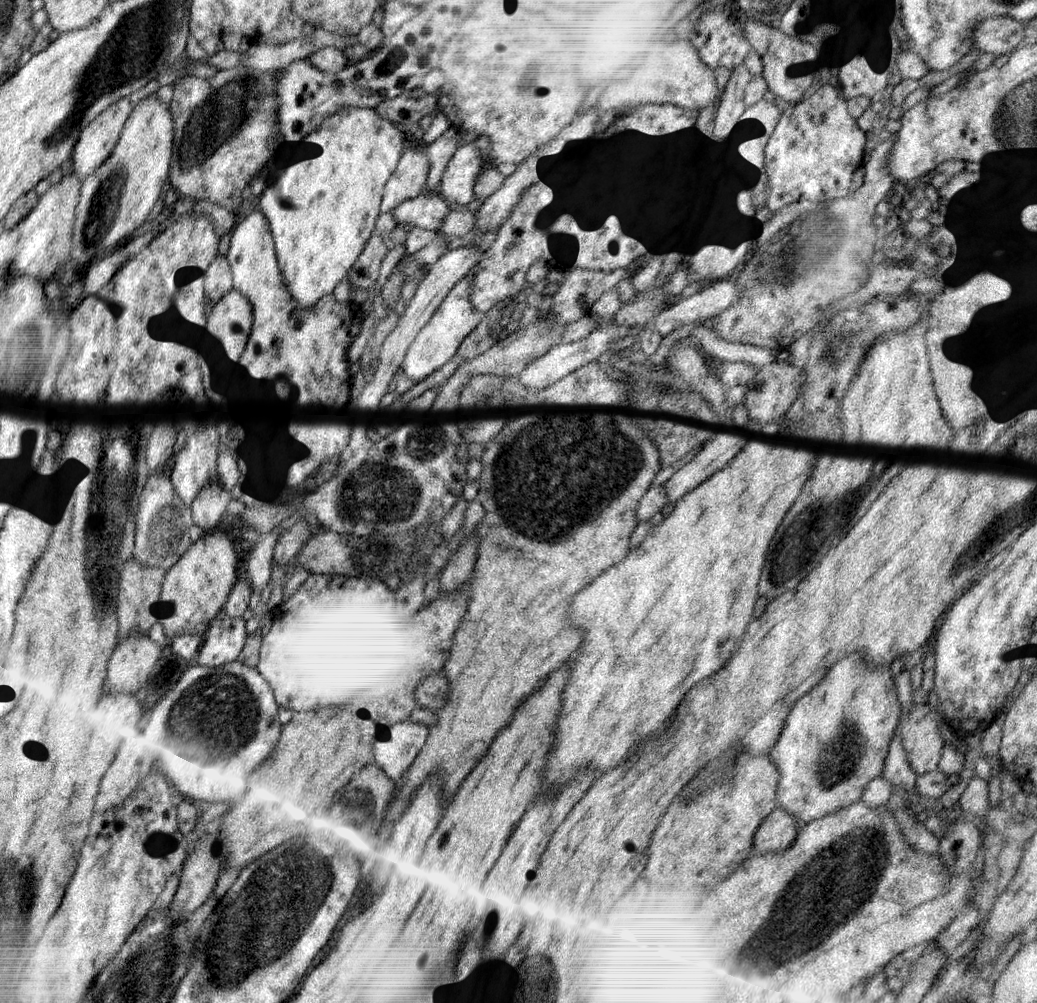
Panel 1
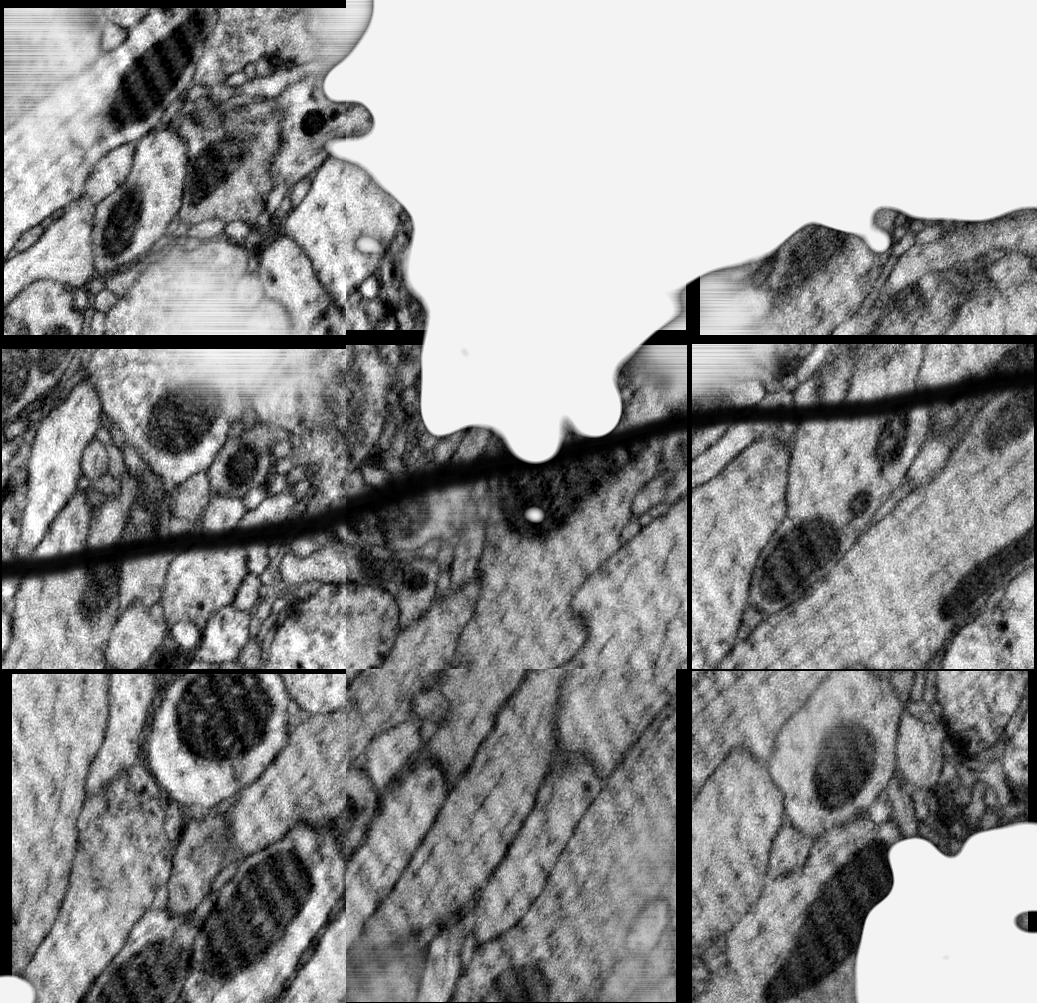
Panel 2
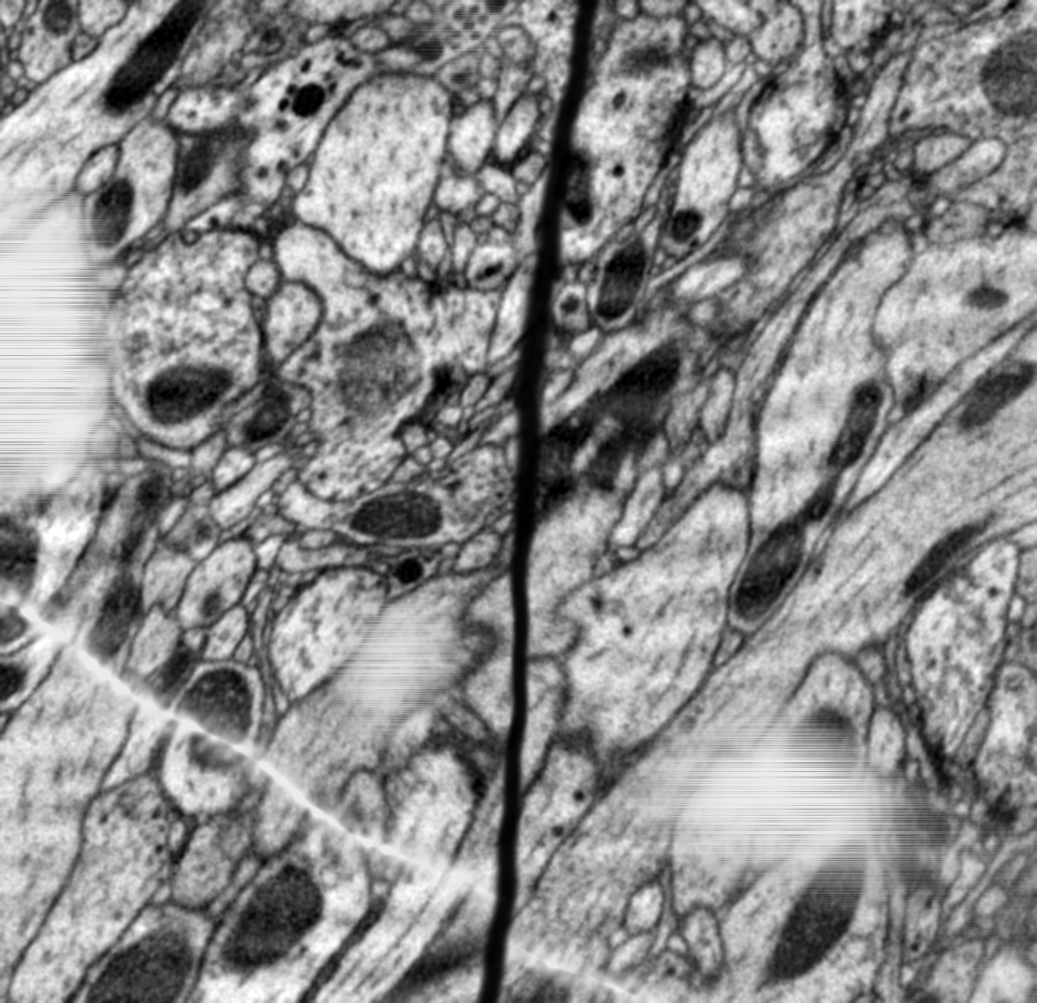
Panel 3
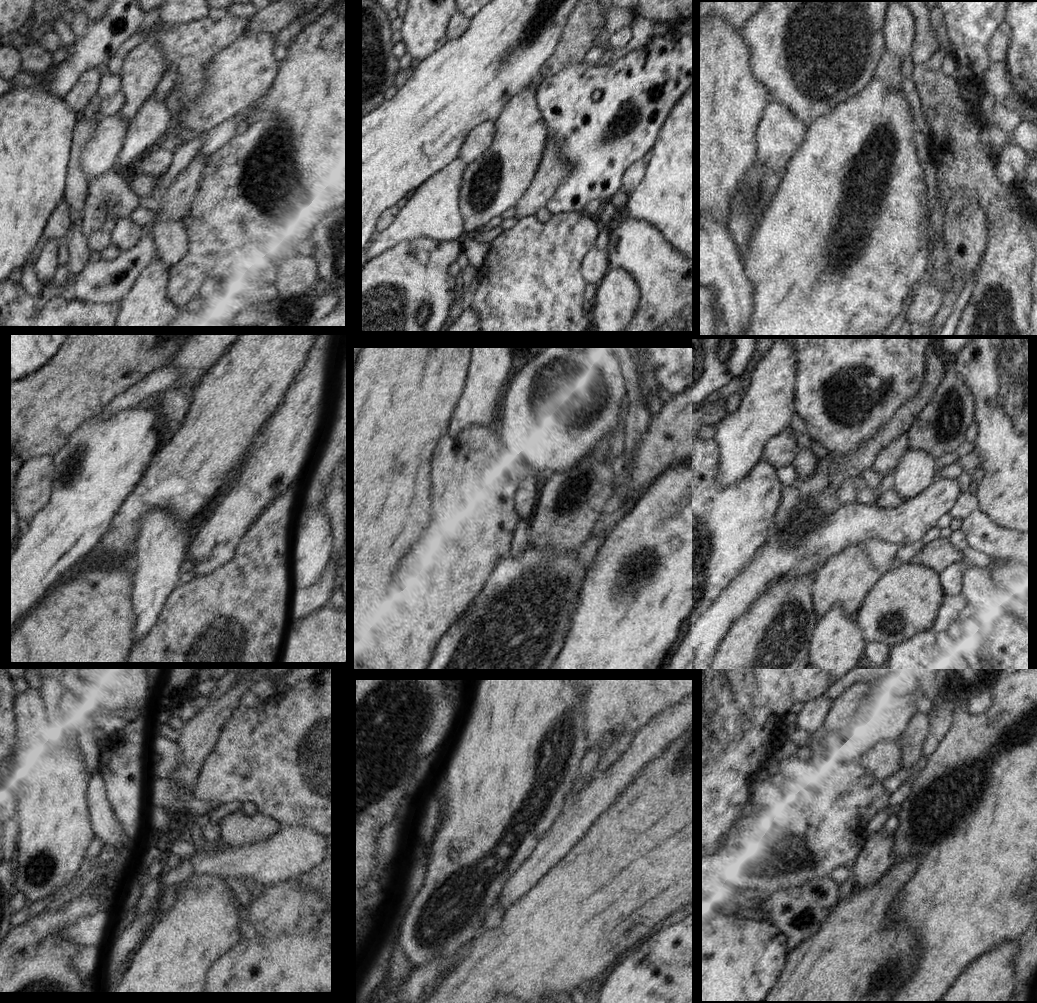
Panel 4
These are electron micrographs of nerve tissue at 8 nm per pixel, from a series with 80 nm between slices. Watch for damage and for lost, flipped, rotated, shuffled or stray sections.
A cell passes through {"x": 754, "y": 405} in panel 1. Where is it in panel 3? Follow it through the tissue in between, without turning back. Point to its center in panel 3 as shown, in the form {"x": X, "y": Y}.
{"x": 719, "y": 404}

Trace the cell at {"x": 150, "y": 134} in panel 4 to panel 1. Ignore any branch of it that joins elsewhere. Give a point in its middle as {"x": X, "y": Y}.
{"x": 456, "y": 188}

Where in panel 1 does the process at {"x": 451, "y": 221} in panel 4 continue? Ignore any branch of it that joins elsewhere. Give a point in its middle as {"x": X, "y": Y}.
{"x": 44, "y": 239}

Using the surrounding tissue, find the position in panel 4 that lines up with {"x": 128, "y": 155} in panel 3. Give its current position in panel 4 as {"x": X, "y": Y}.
{"x": 499, "y": 134}

